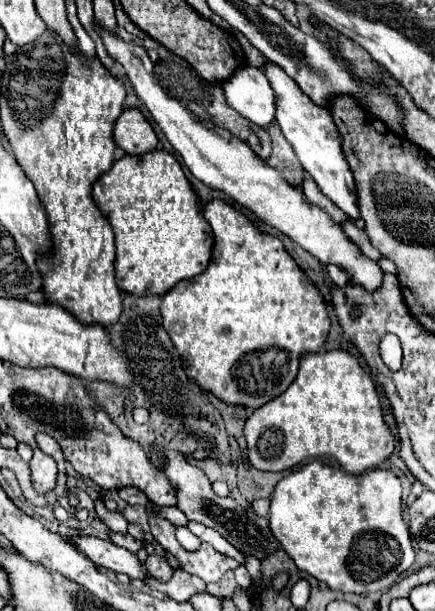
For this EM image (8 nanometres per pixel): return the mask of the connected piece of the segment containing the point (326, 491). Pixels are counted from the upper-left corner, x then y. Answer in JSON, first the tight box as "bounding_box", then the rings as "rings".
{"bounding_box":[269,460,413,594],"rings":[[[313,460],[285,476],[271,496],[269,528],[281,548],[291,556],[301,572],[307,572],[331,590],[371,594],[389,590],[413,562],[413,546],[407,524],[401,516],[401,482],[389,470],[369,470],[365,474],[347,474],[333,460]]]}

